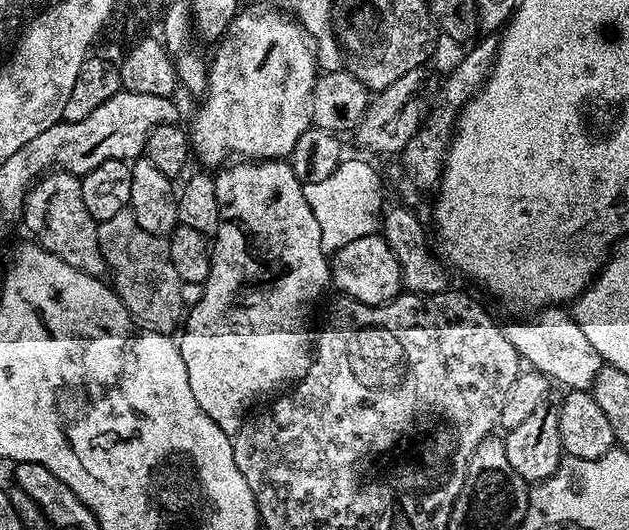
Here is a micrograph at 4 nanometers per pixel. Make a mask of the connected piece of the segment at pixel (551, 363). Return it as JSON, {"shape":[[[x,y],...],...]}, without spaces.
{"shape":[[[544,307],[528,317],[531,319],[508,327],[507,333],[512,346],[532,369],[543,372],[554,383],[565,385],[566,389],[590,391],[605,363],[576,319],[564,310],[562,307]]]}

